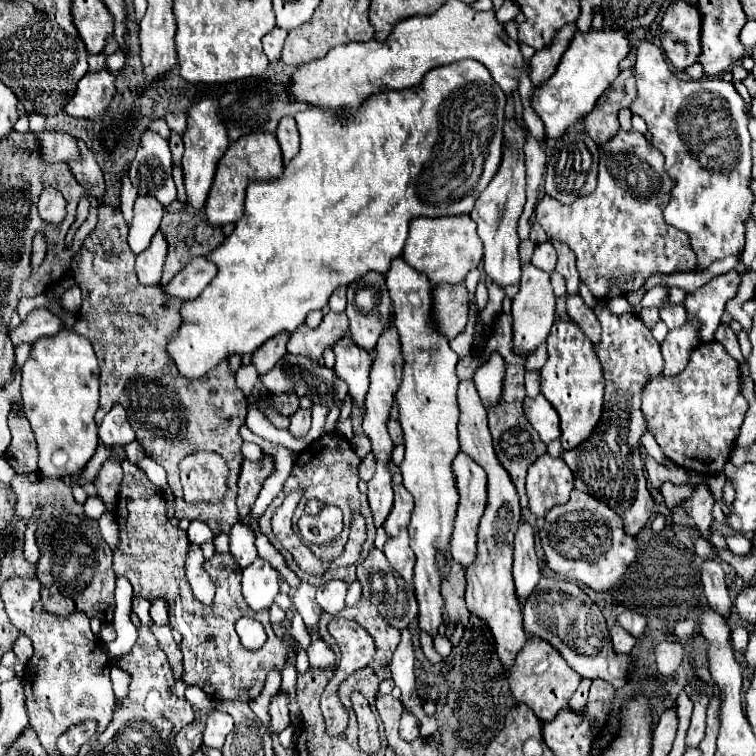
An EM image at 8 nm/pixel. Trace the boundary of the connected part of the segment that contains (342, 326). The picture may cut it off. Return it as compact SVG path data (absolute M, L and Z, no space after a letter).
M326 313L322 323L316 329L308 325L300 325L296 333L290 337L286 349L294 355L304 355L310 359L322 359L326 347L332 347L340 337L348 333L348 317L346 313Z

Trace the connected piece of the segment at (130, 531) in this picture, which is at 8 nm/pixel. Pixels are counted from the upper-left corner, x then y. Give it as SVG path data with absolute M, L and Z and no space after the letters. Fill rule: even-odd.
M128 459L122 463L124 469L124 479L122 479L122 487L120 487L120 495L118 495L118 505L116 505L116 523L120 529L120 543L118 547L112 551L112 571L118 577L126 577L132 587L134 587L134 597L146 597L146 599L154 599L154 597L164 597L168 603L168 623L172 629L176 629L182 635L182 643L180 643L180 651L184 653L184 675L182 681L186 685L196 685L200 687L204 693L208 693L208 697L212 699L240 699L240 701L252 701L260 695L260 691L264 689L266 683L266 675L272 669L282 671L290 649L276 637L276 633L272 631L270 619L268 619L268 611L252 611L246 603L244 597L240 595L240 567L236 567L236 561L232 559L230 553L222 553L222 555L214 555L212 559L206 561L204 569L210 573L214 585L216 585L216 597L212 605L202 605L198 599L194 599L190 583L186 579L186 553L188 553L188 537L184 535L184 531L180 531L178 527L172 527L168 523L166 517L166 501L164 501L164 493L162 489L158 489L156 485L152 485L146 477L146 473L130 463ZM240 617L254 617L258 619L264 629L266 629L266 645L258 651L248 651L240 645L238 635L234 631L234 623Z

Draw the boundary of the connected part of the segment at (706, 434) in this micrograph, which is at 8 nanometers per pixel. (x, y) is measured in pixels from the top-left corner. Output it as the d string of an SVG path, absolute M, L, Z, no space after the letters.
M718 341L700 343L686 369L676 377L658 375L644 385L642 413L646 427L672 463L704 477L714 477L724 469L748 411L740 385L740 363Z

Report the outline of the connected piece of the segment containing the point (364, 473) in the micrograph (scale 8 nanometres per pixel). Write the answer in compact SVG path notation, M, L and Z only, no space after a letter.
M368 453L366 455L366 459L358 465L358 475L360 475L360 479L362 481L370 481L372 479L372 475L374 475L374 469L376 469L376 459L372 459L372 453Z

